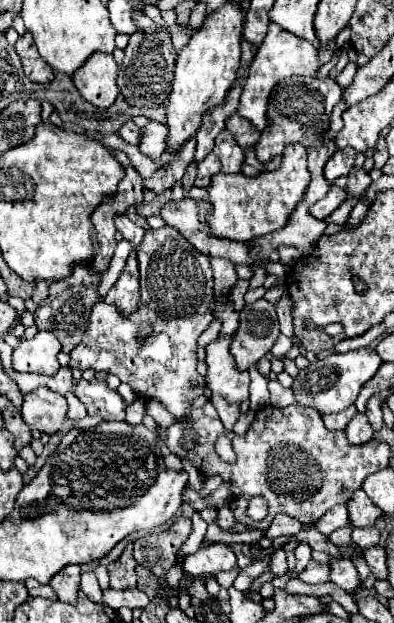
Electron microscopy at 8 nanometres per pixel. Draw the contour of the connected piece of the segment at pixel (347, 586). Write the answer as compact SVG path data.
M348 558L330 562L330 580L346 592L354 592L360 586L360 576Z

